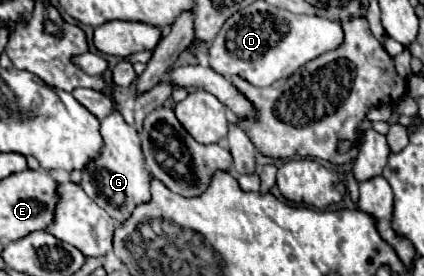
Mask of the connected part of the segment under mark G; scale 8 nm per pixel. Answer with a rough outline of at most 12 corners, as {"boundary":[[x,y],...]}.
{"boundary":[[119,111],[81,187],[125,223],[151,201],[139,133]]}

